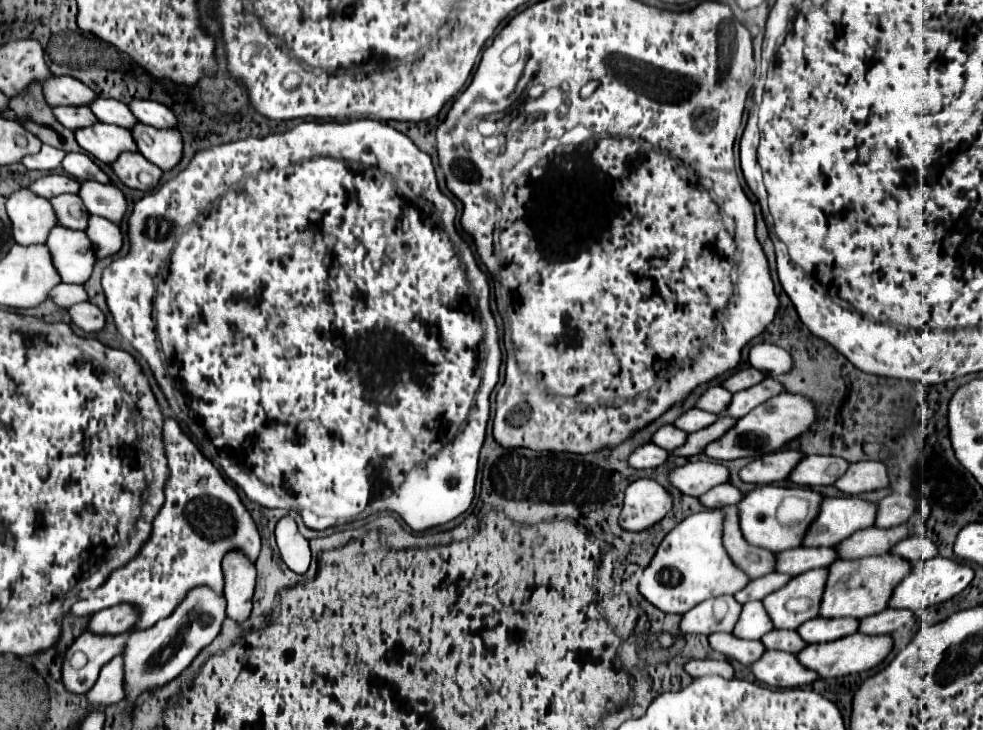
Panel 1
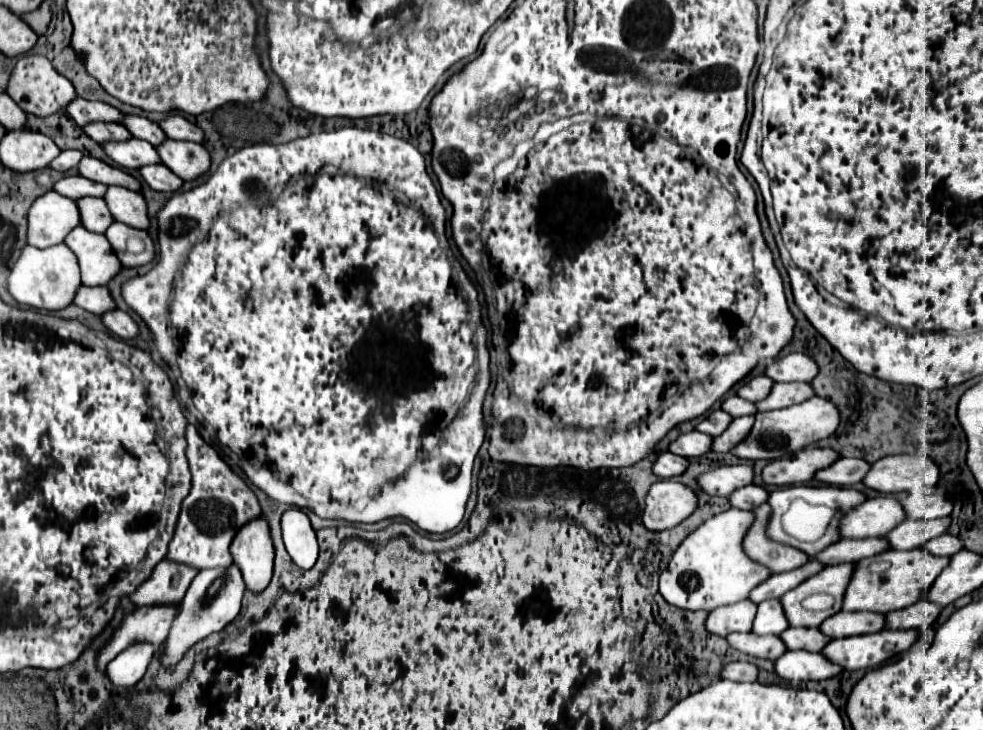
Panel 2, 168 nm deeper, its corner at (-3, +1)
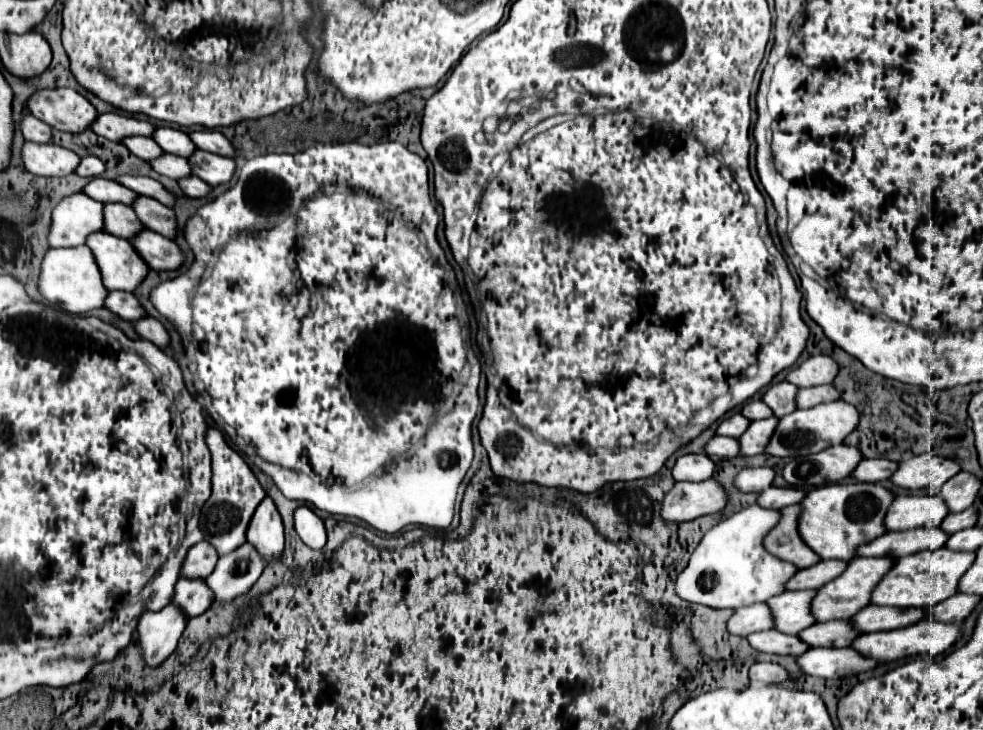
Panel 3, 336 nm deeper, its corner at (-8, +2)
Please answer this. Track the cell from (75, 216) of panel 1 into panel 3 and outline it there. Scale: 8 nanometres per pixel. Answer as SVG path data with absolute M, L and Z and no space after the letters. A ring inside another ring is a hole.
M108 203L104 205L104 231L122 237L122 239L132 239L136 237L142 229L146 229L140 219L136 217L134 209L128 205L120 203Z

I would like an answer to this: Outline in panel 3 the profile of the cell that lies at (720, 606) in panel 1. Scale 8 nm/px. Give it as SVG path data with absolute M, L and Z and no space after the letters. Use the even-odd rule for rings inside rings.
M754 603L750 607L740 607L734 611L734 615L728 621L728 631L740 637L746 637L756 631L772 629L772 627L774 627L774 619L766 603Z

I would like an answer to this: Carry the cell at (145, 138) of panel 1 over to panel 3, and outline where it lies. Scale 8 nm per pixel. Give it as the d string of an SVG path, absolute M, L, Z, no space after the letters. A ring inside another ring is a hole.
M196 149L190 157L190 167L196 177L206 181L210 187L224 185L232 179L236 171L236 161L230 157L220 157L202 149Z

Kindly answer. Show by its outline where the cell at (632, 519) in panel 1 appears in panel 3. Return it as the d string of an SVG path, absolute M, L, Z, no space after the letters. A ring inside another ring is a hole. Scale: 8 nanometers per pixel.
M716 479L700 483L676 483L662 503L662 517L674 523L692 521L696 517L722 511L726 503L728 495Z

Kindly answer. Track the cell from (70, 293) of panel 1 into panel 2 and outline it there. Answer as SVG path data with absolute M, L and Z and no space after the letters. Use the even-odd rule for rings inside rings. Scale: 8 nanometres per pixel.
M79 286L73 304L93 314L103 314L115 308L109 290L105 286Z

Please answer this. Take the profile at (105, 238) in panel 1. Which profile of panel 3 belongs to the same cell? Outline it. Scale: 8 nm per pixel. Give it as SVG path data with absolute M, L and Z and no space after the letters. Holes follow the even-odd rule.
M150 229L136 235L132 245L154 271L176 271L184 263L182 249L172 239L160 237L160 233Z

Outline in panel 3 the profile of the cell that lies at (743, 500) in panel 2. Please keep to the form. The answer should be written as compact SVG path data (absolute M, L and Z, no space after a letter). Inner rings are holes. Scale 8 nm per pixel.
M768 487L766 491L760 493L758 497L758 505L766 507L766 509L784 509L788 505L796 505L800 503L800 499L804 499L806 491L802 489L792 489L792 487Z

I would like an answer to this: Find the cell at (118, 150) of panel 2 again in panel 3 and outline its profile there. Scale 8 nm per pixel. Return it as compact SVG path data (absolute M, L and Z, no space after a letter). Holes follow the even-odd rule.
M166 153L154 161L150 161L152 169L158 171L160 175L166 175L170 179L184 179L184 177L190 177L192 171L190 171L190 163L188 159L184 157L178 157L178 155L172 155L172 153Z

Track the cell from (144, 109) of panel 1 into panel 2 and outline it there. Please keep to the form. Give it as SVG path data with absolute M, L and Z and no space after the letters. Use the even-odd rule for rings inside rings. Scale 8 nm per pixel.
M169 114L167 118L163 118L159 122L159 126L173 140L191 140L191 142L203 140L201 128L195 126L193 122L189 122L187 118L183 118L181 114Z

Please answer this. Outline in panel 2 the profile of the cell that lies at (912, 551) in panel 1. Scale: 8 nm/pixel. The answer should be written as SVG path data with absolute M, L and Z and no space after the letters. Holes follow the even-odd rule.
M943 534L943 536L937 536L931 542L923 544L923 548L927 552L931 552L933 556L953 556L955 552L959 552L963 548L963 544L961 544L959 538L949 536L949 534Z

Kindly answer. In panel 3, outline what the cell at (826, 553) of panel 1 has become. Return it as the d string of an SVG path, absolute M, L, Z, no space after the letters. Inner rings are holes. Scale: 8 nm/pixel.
M918 527L918 529L908 529L908 531L888 531L886 535L878 537L872 543L866 543L858 549L860 557L894 557L898 559L900 555L910 555L916 551L936 551L946 545L948 533L940 529L928 529L928 527Z

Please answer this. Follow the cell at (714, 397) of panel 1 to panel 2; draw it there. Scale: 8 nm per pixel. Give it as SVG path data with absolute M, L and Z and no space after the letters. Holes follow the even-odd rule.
M727 396L721 404L721 410L725 410L727 414L731 414L733 418L735 416L745 416L745 414L755 414L755 404L753 402L747 402L739 396Z

